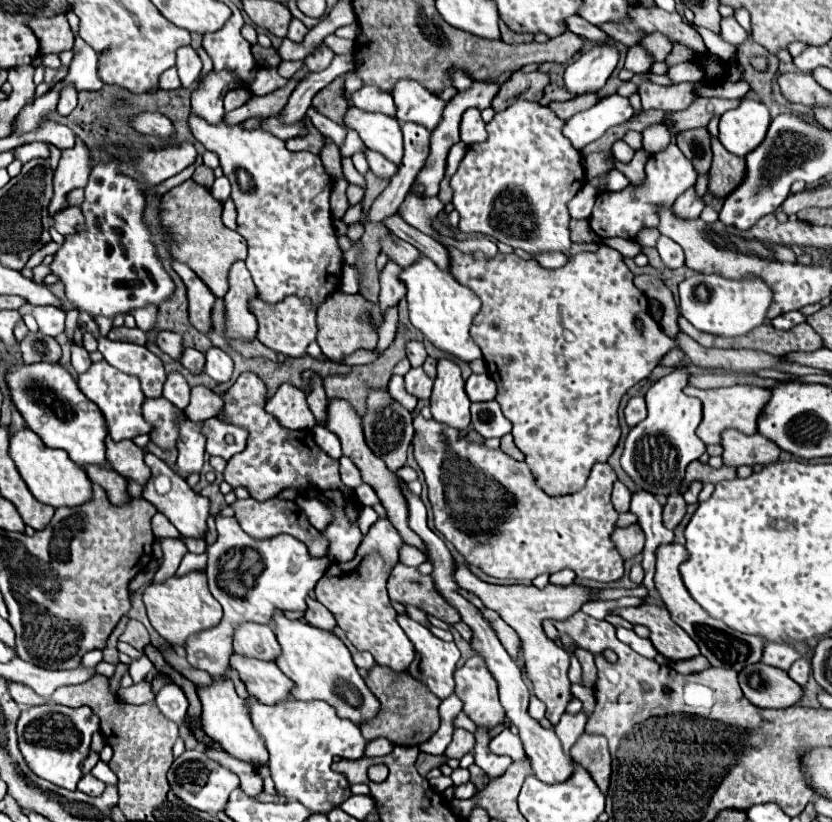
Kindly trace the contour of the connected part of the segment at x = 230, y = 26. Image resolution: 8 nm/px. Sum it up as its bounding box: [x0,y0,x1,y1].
[202,2,260,88]

